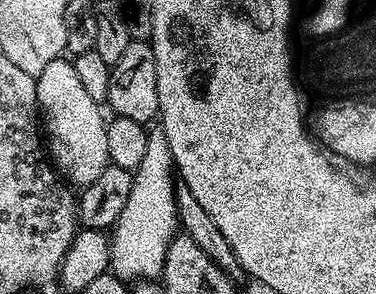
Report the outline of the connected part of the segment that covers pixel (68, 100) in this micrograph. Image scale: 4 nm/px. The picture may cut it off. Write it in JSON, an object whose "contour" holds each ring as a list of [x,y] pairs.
{"contour":[[[61,57],[50,61],[46,69],[36,76],[36,88],[38,89],[38,106],[40,106],[40,118],[42,120],[42,131],[46,136],[46,147],[50,152],[51,162],[57,172],[73,188],[83,189],[89,187],[102,173],[110,166],[108,154],[106,153],[106,115],[103,115],[101,104],[95,103],[86,93],[86,88],[82,86],[82,81],[78,78],[78,73],[74,70],[72,59]]]}

